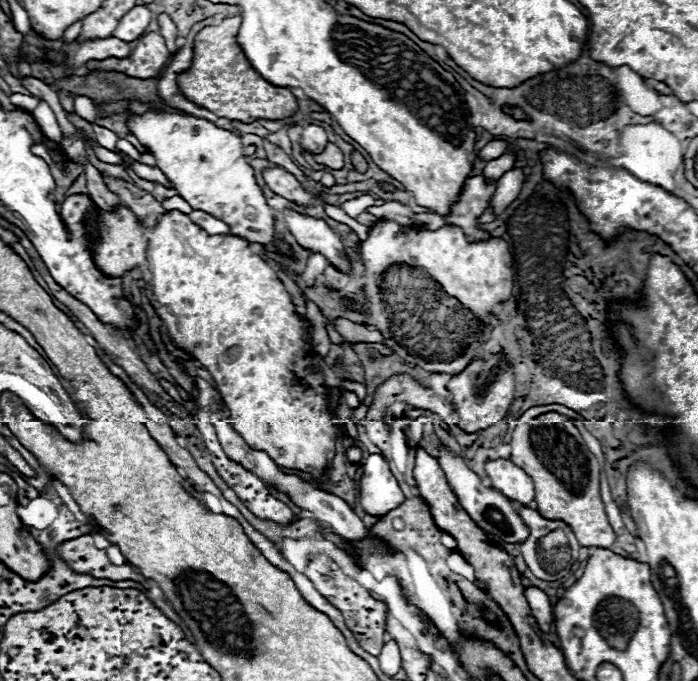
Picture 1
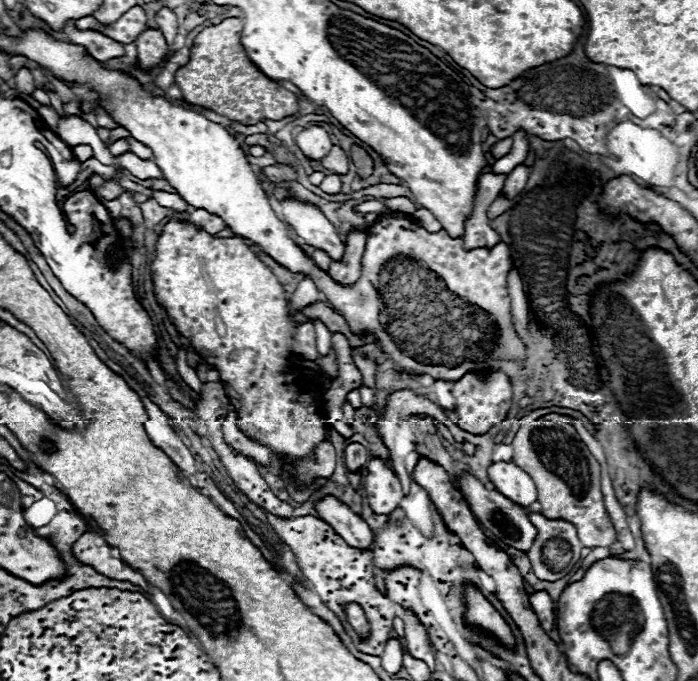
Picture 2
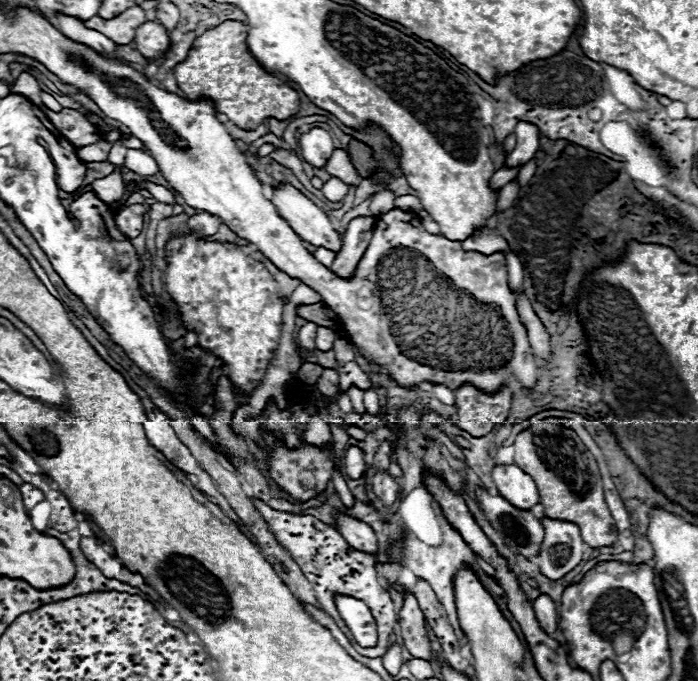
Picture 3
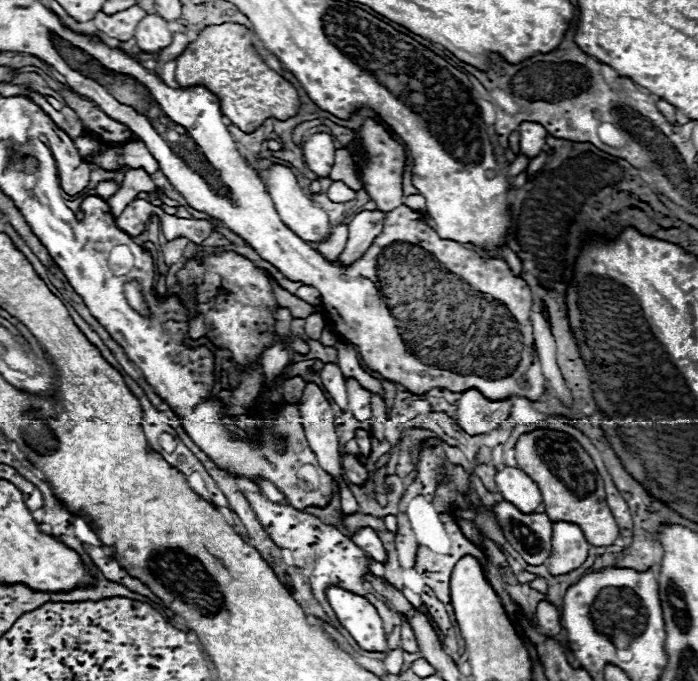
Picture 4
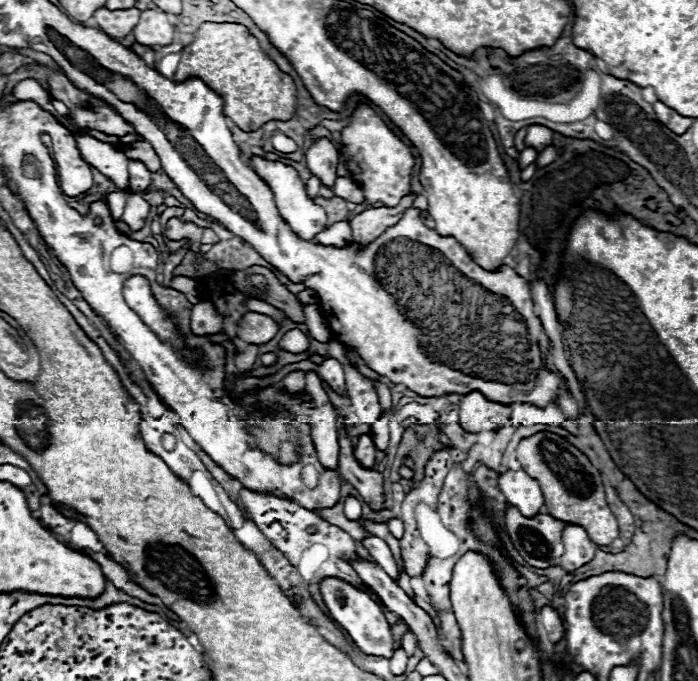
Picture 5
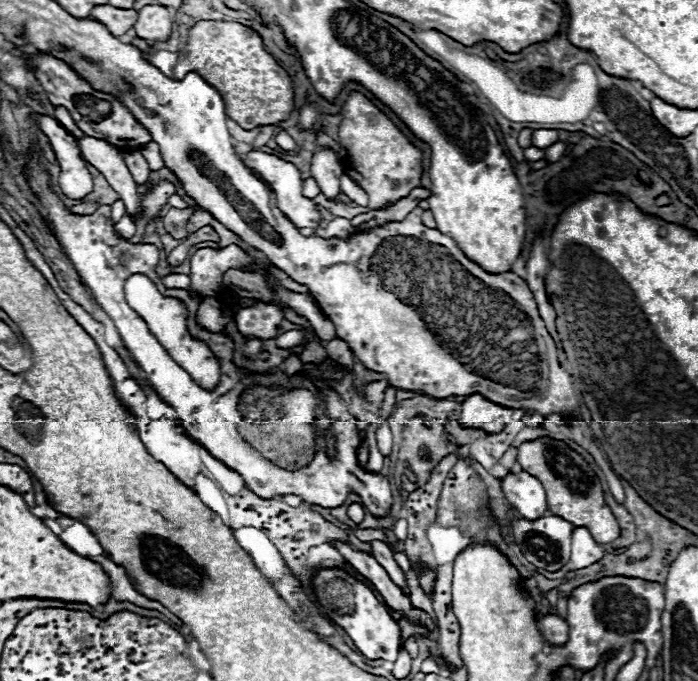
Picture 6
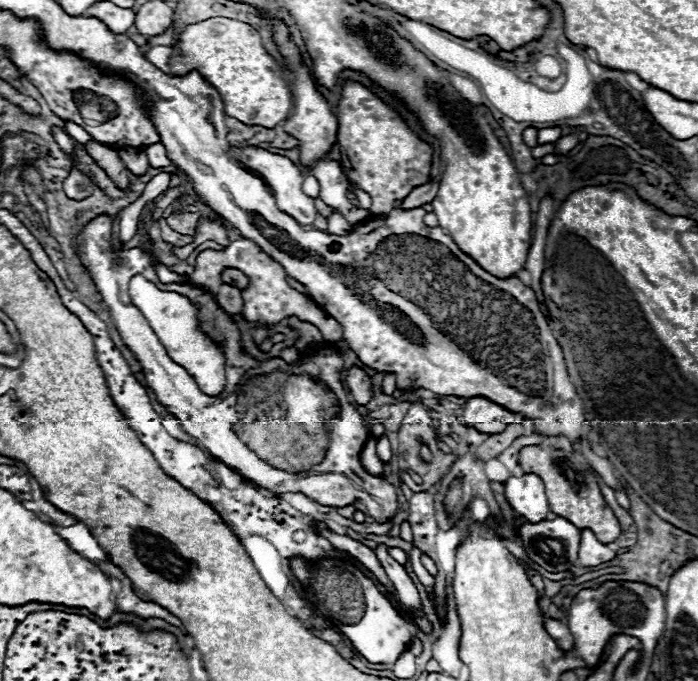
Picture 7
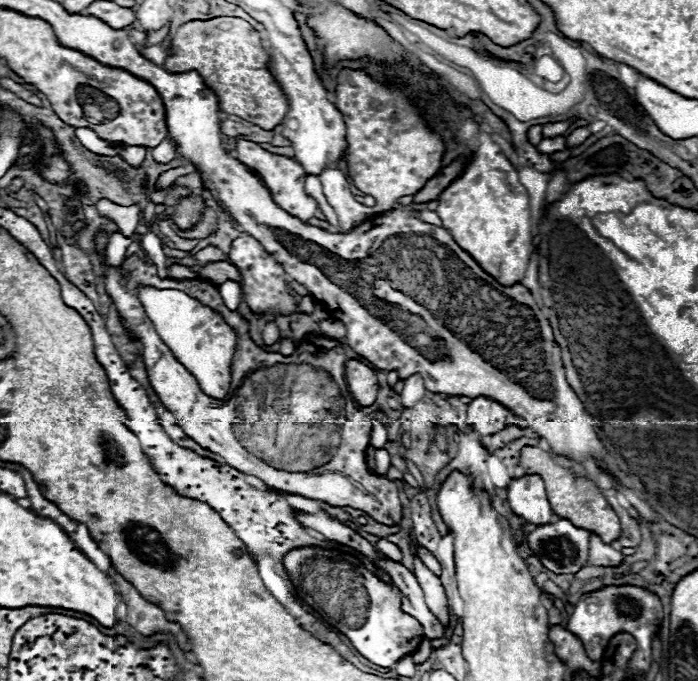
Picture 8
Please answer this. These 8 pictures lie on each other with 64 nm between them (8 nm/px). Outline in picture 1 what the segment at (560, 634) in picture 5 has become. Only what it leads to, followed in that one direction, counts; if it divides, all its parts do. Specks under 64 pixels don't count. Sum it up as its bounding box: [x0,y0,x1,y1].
[524,588,554,632]

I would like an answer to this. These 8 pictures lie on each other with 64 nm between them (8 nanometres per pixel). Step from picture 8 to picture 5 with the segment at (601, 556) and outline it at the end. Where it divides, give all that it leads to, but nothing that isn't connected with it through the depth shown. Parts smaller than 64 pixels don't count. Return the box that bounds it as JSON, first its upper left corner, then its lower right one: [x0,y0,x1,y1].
[556,524,598,572]

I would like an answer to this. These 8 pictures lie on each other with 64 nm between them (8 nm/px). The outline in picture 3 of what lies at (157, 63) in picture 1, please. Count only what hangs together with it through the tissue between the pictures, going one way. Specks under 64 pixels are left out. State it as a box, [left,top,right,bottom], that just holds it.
[134,20,170,60]

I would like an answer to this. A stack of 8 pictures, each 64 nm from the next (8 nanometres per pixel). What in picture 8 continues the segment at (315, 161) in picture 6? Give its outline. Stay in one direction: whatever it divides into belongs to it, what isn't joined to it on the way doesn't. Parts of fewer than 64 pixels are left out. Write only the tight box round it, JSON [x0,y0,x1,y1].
[318,168,374,234]

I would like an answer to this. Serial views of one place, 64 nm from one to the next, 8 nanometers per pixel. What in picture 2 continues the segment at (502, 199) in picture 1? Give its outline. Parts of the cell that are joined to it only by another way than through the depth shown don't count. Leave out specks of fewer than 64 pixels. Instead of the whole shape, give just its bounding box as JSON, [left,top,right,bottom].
[502,166,530,198]

